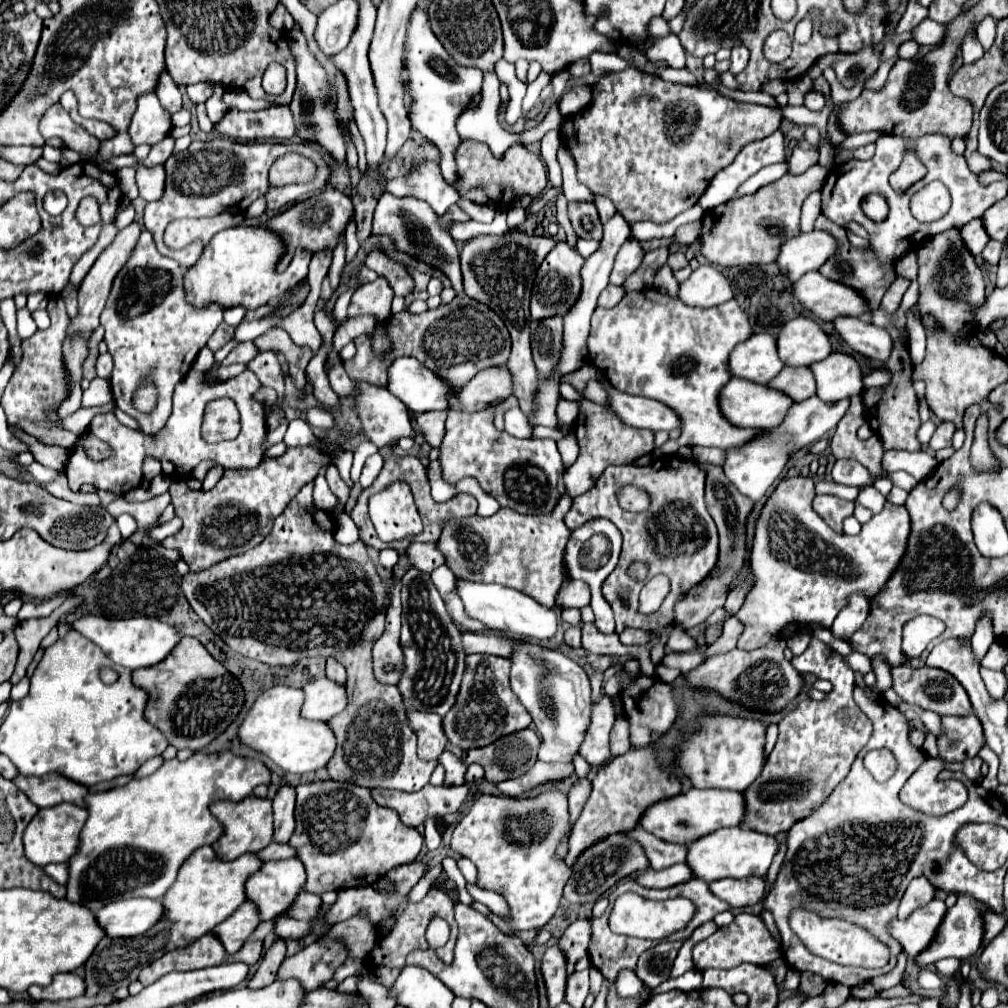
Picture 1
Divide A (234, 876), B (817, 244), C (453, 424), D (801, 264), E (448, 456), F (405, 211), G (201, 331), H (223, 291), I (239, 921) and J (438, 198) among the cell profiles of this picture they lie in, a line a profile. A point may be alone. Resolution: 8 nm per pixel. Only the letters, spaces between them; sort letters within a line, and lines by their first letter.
A
B D
C E
F
G
H
I
J

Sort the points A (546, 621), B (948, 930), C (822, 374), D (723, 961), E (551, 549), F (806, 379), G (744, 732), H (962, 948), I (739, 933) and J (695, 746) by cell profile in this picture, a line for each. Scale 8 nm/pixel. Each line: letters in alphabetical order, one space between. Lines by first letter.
A
B H
C
D I
E
F
G J

